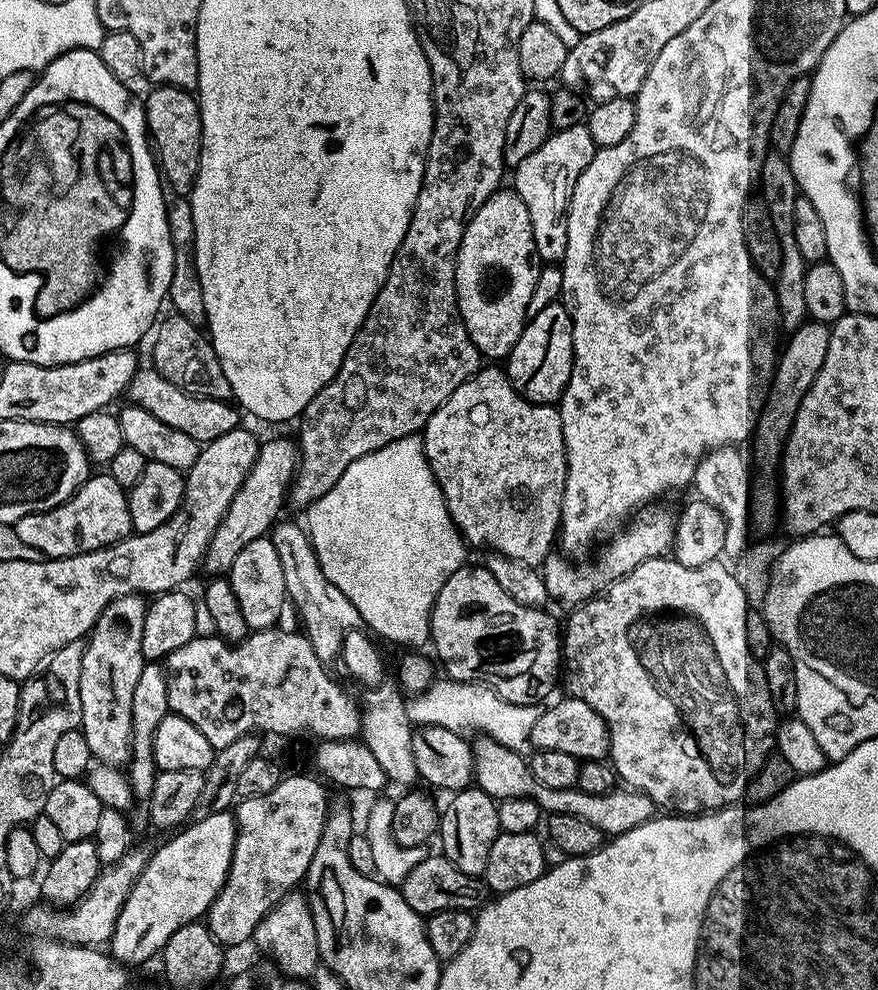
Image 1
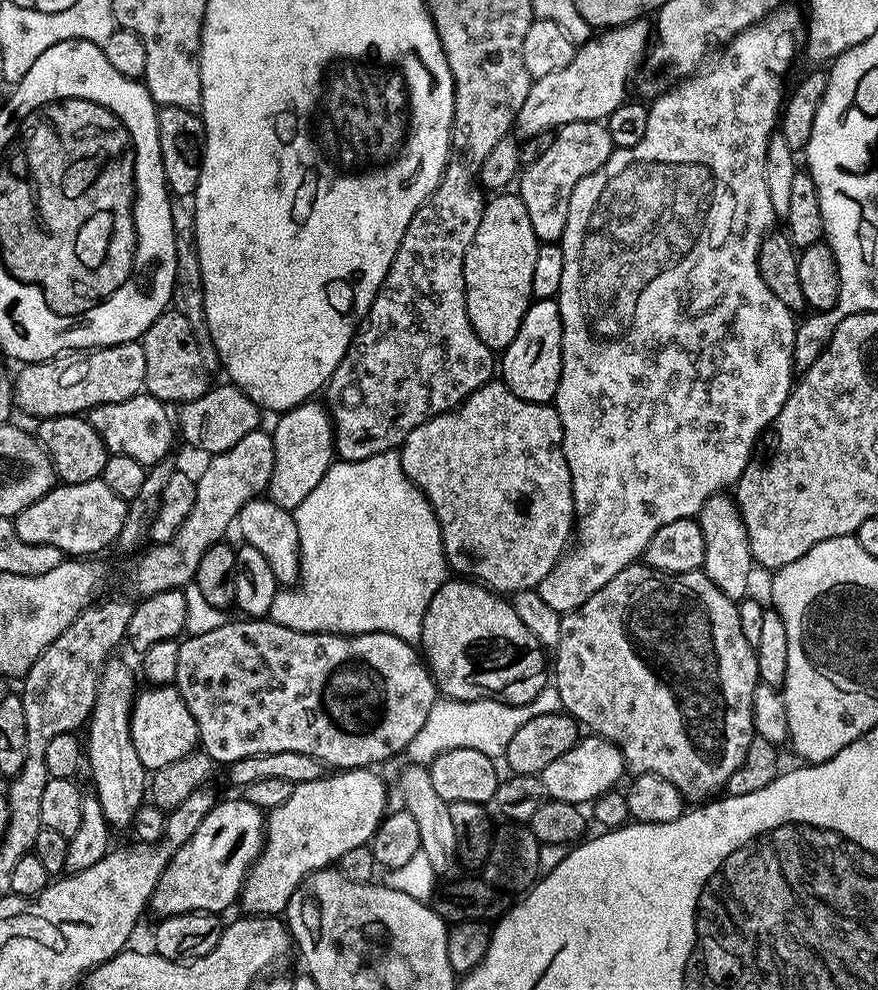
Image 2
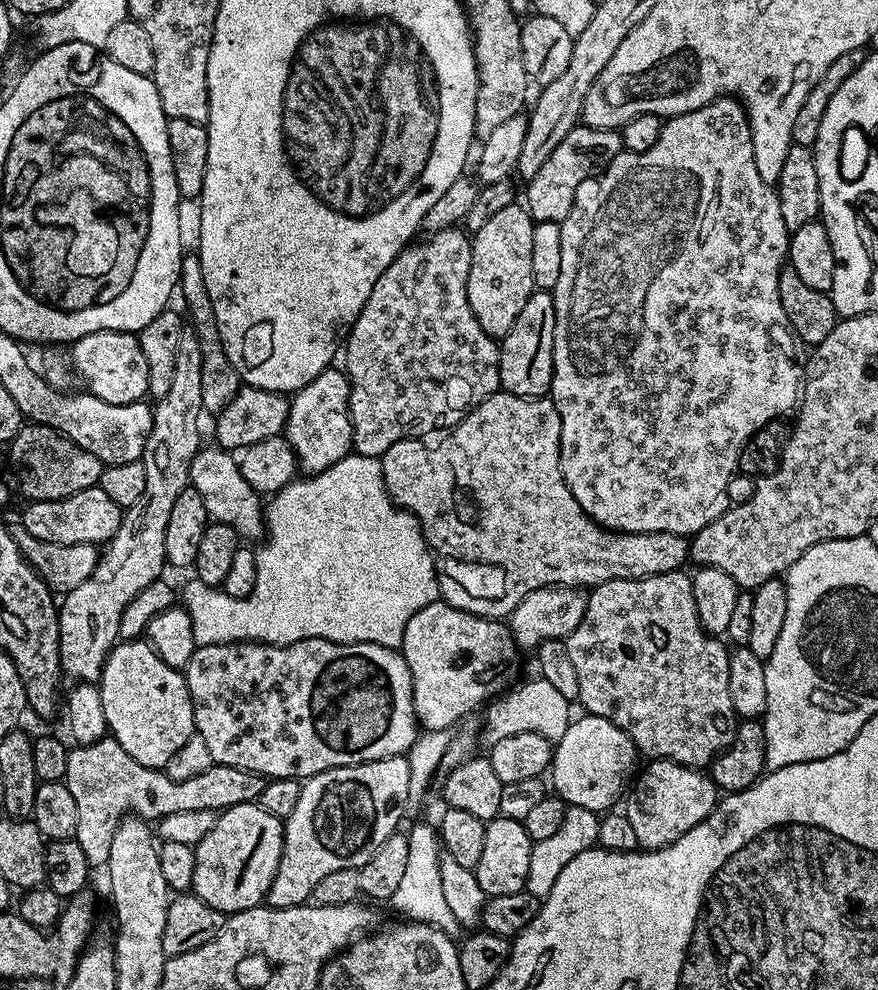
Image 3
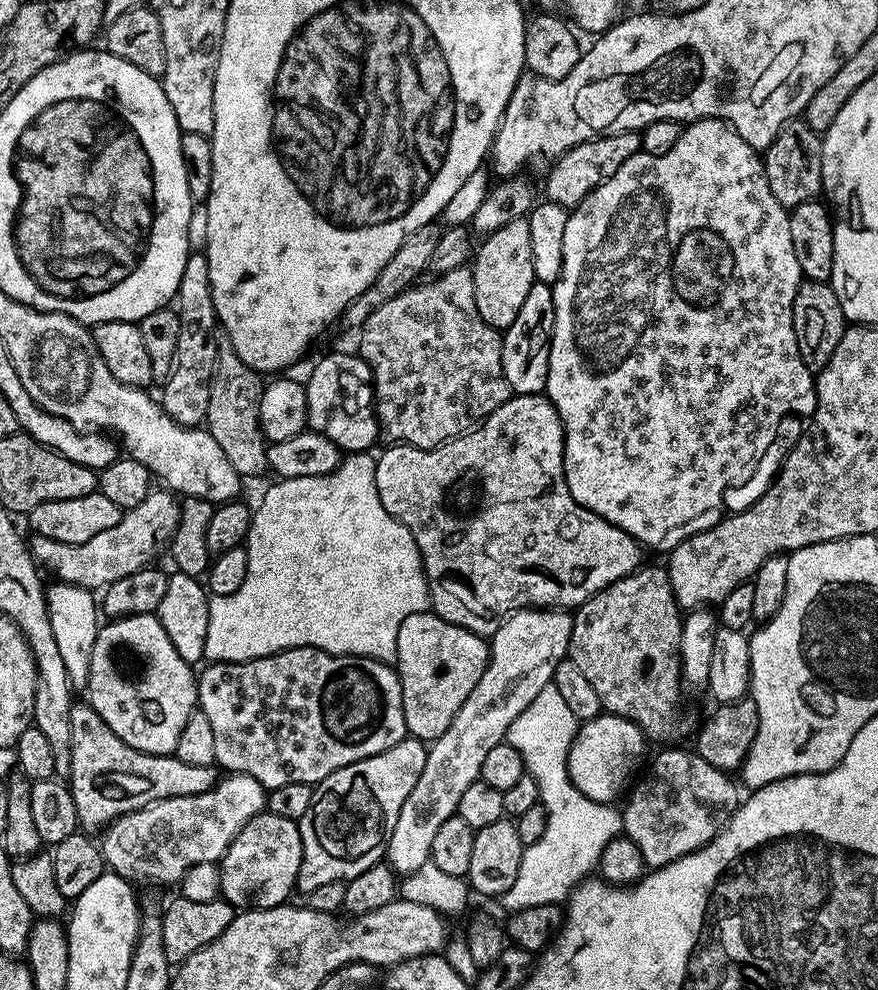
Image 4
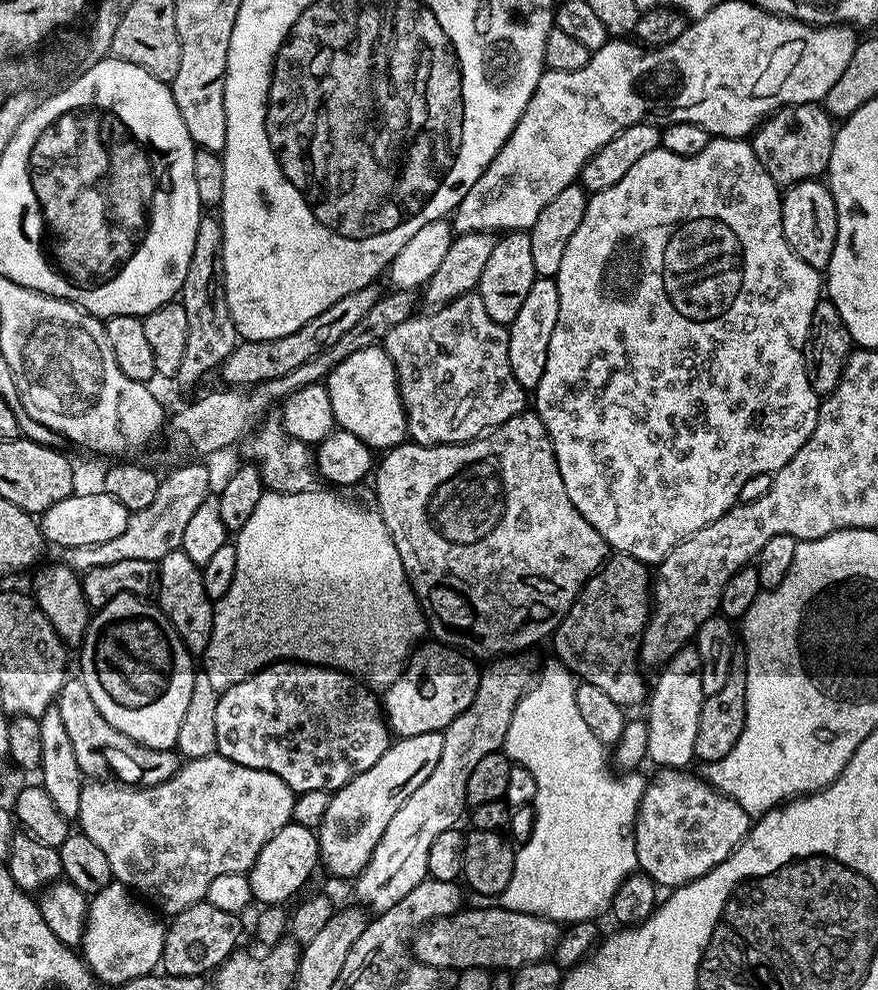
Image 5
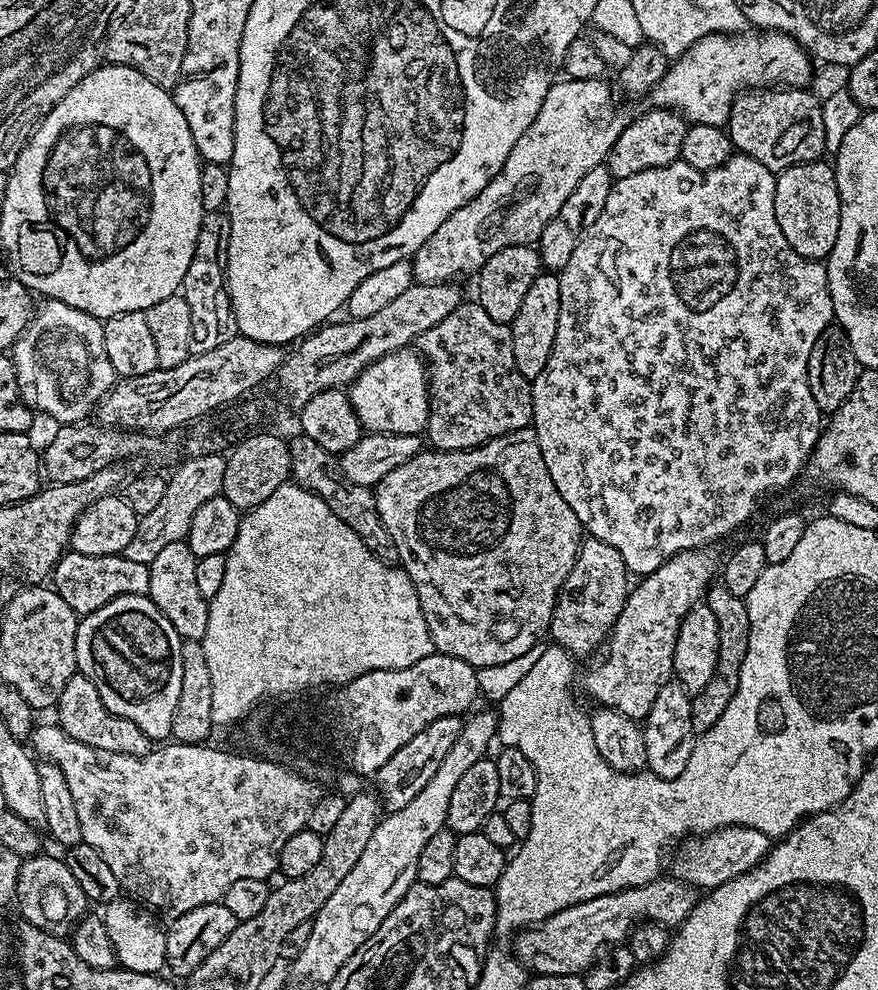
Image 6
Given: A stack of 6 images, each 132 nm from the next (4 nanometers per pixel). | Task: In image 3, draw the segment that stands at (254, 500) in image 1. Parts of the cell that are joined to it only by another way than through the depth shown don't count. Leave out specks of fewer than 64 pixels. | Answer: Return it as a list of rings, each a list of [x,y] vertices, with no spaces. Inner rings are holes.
[[[330,366],[322,374],[318,374],[318,378],[314,378],[314,382],[310,382],[304,388],[300,388],[291,397],[288,409],[288,421],[282,435],[285,440],[290,442],[301,473],[308,476],[316,476],[319,472],[324,472],[330,466],[337,464],[341,458],[353,451],[352,419],[348,413],[351,389],[348,384],[347,375],[339,367]]]

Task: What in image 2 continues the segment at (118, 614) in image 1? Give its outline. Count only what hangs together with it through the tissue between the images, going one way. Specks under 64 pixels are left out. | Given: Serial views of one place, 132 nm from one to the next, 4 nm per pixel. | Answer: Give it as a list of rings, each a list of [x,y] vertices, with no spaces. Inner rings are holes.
[[[117,658],[109,659],[104,669],[100,671],[100,685],[96,701],[92,707],[92,715],[86,726],[88,740],[86,736],[86,768],[92,771],[92,782],[96,786],[94,795],[102,806],[102,814],[106,822],[113,829],[124,828],[133,823],[138,814],[138,810],[146,803],[146,789],[150,784],[150,776],[138,759],[138,750],[134,750],[132,741],[132,702],[138,695],[136,680],[132,677],[132,672]]]

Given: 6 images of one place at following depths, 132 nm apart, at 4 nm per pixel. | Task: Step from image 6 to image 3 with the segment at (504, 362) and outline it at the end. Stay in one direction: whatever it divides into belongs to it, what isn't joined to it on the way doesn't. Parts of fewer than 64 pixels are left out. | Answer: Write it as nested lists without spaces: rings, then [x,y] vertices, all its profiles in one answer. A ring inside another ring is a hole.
[[[455,226],[451,228],[444,228],[440,232],[433,232],[423,237],[425,240],[417,239],[415,242],[409,243],[407,248],[402,248],[397,251],[394,262],[390,262],[386,266],[386,270],[380,274],[378,282],[374,282],[374,290],[370,290],[370,298],[366,302],[366,306],[362,306],[362,314],[358,314],[358,318],[352,323],[352,330],[346,337],[346,347],[342,352],[342,360],[344,356],[344,364],[342,363],[343,371],[348,377],[348,384],[352,388],[350,390],[350,402],[348,403],[348,413],[352,419],[352,447],[357,456],[375,456],[377,458],[383,456],[386,450],[390,450],[390,446],[394,446],[394,442],[402,442],[409,438],[424,438],[427,437],[427,432],[436,432],[439,428],[443,430],[451,430],[457,424],[467,418],[470,412],[486,398],[490,398],[495,392],[501,391],[500,387],[500,344],[497,343],[493,337],[486,334],[486,330],[482,330],[482,326],[478,326],[478,318],[474,318],[474,310],[470,310],[470,302],[466,294],[466,286],[468,285],[468,275],[470,274],[470,258],[472,257],[472,241],[469,233],[463,227]]]

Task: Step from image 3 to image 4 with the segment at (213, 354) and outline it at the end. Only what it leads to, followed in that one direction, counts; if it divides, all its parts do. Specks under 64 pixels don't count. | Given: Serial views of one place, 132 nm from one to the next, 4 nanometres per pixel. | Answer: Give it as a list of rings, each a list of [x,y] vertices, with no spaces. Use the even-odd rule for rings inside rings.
[[[217,331],[216,345],[218,346],[218,358],[214,378],[210,386],[210,406],[206,430],[222,446],[226,458],[230,458],[230,466],[238,470],[242,478],[248,476],[260,476],[269,471],[268,446],[269,441],[264,439],[264,432],[260,428],[260,415],[258,406],[264,393],[265,377],[255,372],[250,366],[238,358],[230,338],[224,331]]]

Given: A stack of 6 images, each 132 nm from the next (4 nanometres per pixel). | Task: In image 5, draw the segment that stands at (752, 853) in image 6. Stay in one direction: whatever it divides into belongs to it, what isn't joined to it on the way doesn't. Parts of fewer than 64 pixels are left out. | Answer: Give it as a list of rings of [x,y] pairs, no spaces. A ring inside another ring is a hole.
[[[661,768],[645,785],[636,815],[637,867],[664,888],[680,887],[720,865],[744,840],[752,817],[703,777],[679,768]]]

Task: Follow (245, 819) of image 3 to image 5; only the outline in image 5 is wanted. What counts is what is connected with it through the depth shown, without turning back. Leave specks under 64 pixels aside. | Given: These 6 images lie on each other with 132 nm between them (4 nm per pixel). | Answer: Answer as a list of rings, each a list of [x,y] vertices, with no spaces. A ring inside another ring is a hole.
[[[294,823],[288,825],[274,838],[270,838],[262,846],[251,868],[246,875],[250,882],[253,901],[260,906],[280,906],[288,900],[308,879],[312,871],[320,864],[320,841],[317,833],[306,826],[298,826]]]

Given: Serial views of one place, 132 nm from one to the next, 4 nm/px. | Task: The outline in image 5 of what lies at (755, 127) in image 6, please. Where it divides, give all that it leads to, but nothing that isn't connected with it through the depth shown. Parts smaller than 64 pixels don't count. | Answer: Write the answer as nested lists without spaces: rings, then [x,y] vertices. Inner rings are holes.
[[[819,103],[791,104],[773,112],[750,137],[750,143],[758,162],[770,174],[778,186],[791,186],[803,180],[823,177],[828,170],[830,154],[834,146],[833,117]]]

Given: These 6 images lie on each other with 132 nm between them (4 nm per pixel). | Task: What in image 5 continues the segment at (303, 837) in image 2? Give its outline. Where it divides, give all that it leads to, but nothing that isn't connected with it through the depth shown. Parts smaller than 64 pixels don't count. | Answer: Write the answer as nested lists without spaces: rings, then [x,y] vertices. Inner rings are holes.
[[[443,732],[414,734],[389,743],[386,754],[362,774],[354,777],[349,784],[331,793],[326,814],[318,829],[320,841],[320,864],[332,876],[355,878],[370,862],[374,846],[382,838],[390,818],[398,814],[398,806],[430,778],[438,758],[442,754]]]

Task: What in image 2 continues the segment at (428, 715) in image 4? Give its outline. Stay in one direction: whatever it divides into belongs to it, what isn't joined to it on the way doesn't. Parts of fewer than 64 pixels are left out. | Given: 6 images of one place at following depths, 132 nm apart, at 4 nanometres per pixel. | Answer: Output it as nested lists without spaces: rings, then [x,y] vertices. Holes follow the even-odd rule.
[[[445,580],[438,594],[430,598],[430,606],[426,606],[418,644],[439,695],[450,700],[501,700],[503,704],[529,704],[550,680],[549,673],[548,676],[544,673],[546,650],[538,638],[526,630],[522,618],[518,618],[511,603],[503,595],[485,588],[475,580]]]

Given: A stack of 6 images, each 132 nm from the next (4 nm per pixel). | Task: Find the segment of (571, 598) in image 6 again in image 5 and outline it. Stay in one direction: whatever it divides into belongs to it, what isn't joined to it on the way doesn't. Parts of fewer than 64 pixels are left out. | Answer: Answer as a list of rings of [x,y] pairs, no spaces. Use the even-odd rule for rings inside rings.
[[[619,554],[609,555],[602,567],[584,584],[584,588],[576,595],[570,610],[562,618],[562,622],[552,633],[550,645],[555,659],[572,671],[572,675],[590,686],[598,686],[609,698],[614,698],[621,706],[645,703],[650,688],[644,685],[645,673],[638,659],[640,640],[644,636],[644,628],[648,624],[652,594],[650,591],[650,568],[640,560]]]

